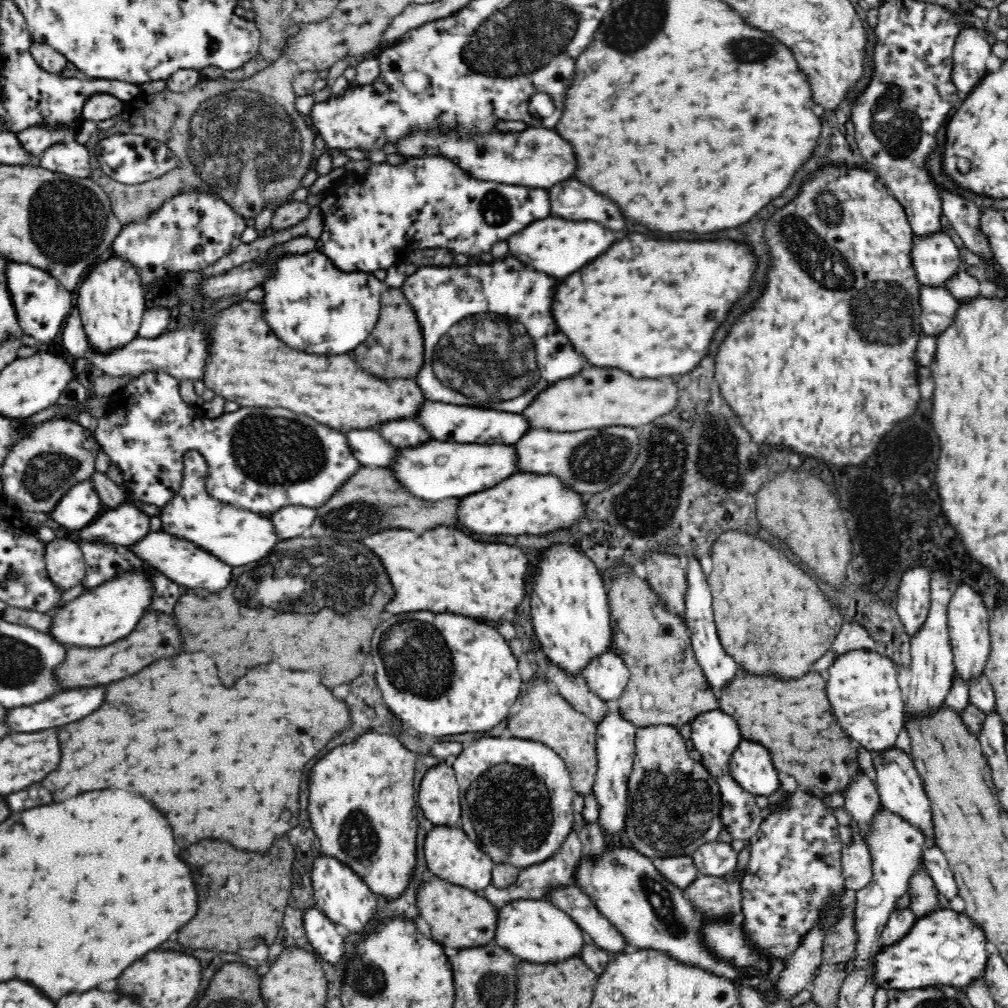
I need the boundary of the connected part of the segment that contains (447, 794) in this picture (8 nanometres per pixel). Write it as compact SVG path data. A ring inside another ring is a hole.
M439 764L425 774L418 790L420 811L433 826L459 828L461 791L453 767Z

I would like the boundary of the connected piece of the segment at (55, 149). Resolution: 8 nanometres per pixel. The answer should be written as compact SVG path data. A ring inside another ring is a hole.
M71 139L64 144L50 146L38 161L42 168L74 178L92 179L94 172L88 149Z

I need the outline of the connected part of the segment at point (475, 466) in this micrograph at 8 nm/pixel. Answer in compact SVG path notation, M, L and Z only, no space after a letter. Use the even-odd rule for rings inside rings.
M432 440L418 448L402 450L394 470L400 482L420 498L464 498L494 488L494 484L514 476L518 472L518 448L512 444L454 444Z

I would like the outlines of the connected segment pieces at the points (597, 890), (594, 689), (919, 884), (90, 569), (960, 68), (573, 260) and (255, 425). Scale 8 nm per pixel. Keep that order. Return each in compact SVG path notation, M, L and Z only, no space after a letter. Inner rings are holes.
M608 844L606 852L598 860L580 860L576 870L576 885L594 901L597 909L615 927L635 951L655 951L702 968L714 976L722 976L734 983L738 971L710 951L702 940L702 922L682 889L674 887L663 878L651 859L634 848L625 849Z
M613 650L594 658L582 674L591 694L609 704L613 704L624 695L629 676L628 668Z
M920 863L910 876L905 890L908 895L909 905L907 908L911 910L915 920L928 916L930 912L936 911L936 906L940 902L941 892L936 887L934 879L928 874L926 865Z
M82 539L78 543L86 563L85 577L82 580L84 590L97 587L123 570L127 571L132 567L147 569L147 566L143 566L142 558L134 554L130 547L94 539Z
M976 28L960 32L953 48L951 80L958 92L970 94L988 73L986 62L990 58L990 44Z
M558 216L538 220L530 224L530 228L524 228L522 232L507 238L510 244L509 252L518 260L532 269L556 276L556 278L570 276L578 268L590 264L594 258L604 254L612 246L614 240L616 240L614 234L596 222L590 222L590 220L574 222L574 220L558 218Z
M146 372L138 378L132 379L127 385L125 385L118 395L118 403L113 407L107 416L97 420L97 427L93 432L95 434L96 442L98 443L99 450L102 450L106 456L110 465L116 466L122 474L122 487L126 491L127 496L135 502L141 502L142 504L152 504L159 507L166 506L180 492L184 485L184 462L185 455L194 450L198 451L206 462L206 476L204 481L204 488L208 493L208 496L219 500L222 503L229 504L240 509L248 510L250 512L259 514L260 516L269 517L274 512L280 510L282 507L302 505L304 507L322 508L334 494L337 494L338 488L342 488L342 484L346 484L346 480L350 480L350 476L354 476L358 470L363 468L363 465L356 460L356 456L352 453L352 449L348 446L348 438L338 432L338 430L332 430L308 416L302 416L302 414L296 414L296 412L290 412L290 410L284 410L284 408L248 408L240 407L235 412L222 413L220 418L198 418L195 412L192 410L192 406L184 403L178 393L180 381L176 380L173 376L166 374L165 372Z

